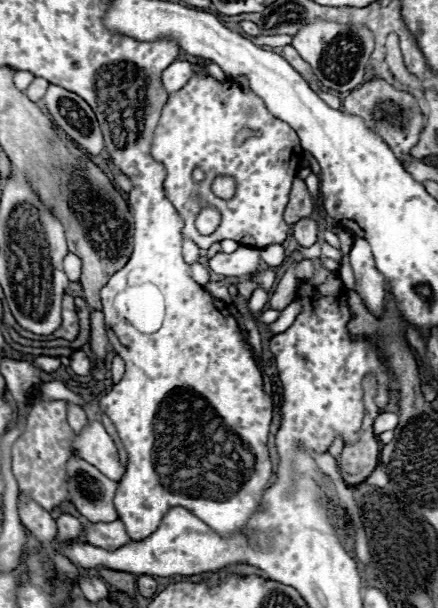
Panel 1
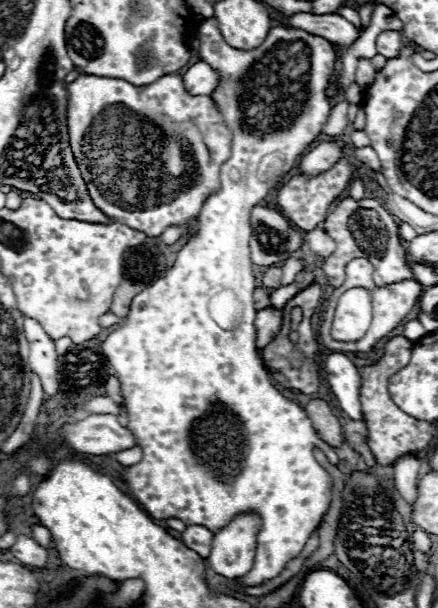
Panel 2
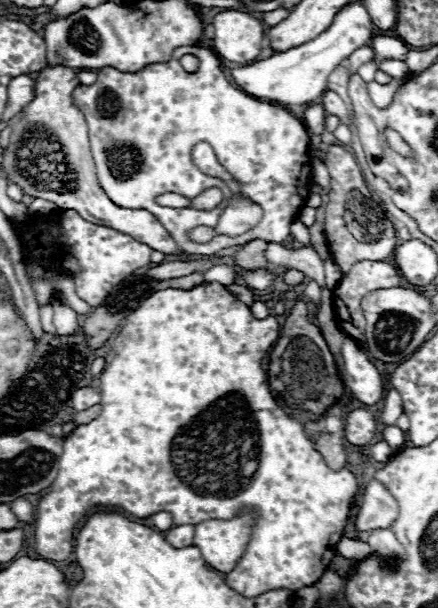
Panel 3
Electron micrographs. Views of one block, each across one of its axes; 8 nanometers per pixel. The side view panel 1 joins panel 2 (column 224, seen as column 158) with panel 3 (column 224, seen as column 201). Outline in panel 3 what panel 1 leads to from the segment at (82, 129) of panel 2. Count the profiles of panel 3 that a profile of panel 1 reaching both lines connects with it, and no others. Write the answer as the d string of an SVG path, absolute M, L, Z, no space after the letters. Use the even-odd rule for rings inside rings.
M198 46L176 48L168 62L150 64L136 74L102 68L98 70L94 84L80 84L72 92L72 100L86 118L90 152L102 190L122 208L146 208L148 212L154 212L170 236L178 240L182 252L210 256L254 238L282 244L290 236L292 220L310 194L308 132L286 108L234 88L212 50ZM184 54L200 58L198 72L184 72L180 66ZM198 142L208 142L212 146L220 164L240 182L240 194L262 208L264 216L252 230L240 236L218 234L218 238L208 244L194 244L188 240L186 232L194 226L204 224L214 228L232 198L232 192L220 178L202 174L192 162L192 148ZM210 186L218 186L224 192L224 202L208 212L164 208L156 202L156 198L166 192L194 198Z

